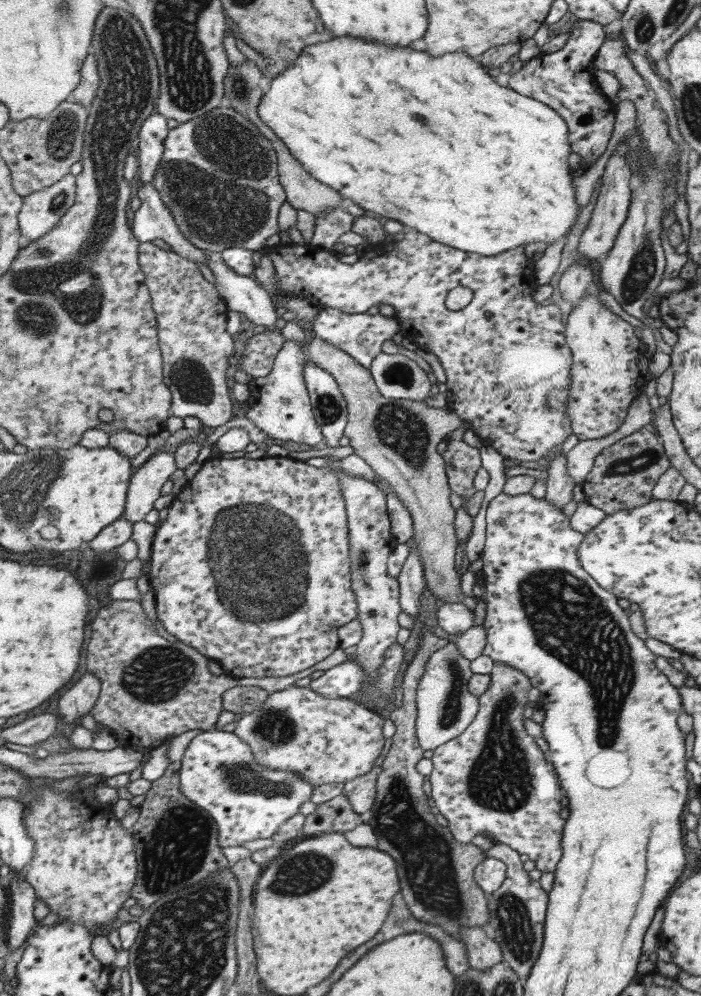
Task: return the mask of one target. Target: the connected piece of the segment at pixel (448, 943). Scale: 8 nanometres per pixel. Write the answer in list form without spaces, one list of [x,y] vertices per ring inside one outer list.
[[[409,916],[409,918],[413,918],[411,920],[413,924],[407,924],[407,928],[409,928],[407,932],[422,932],[439,941],[441,949],[445,952],[445,966],[447,966],[447,970],[453,974],[454,978],[467,972],[470,966],[468,965],[467,955],[465,954],[465,945],[463,945],[461,940],[453,940],[449,934],[443,933],[443,930],[437,926],[419,922],[413,916]]]

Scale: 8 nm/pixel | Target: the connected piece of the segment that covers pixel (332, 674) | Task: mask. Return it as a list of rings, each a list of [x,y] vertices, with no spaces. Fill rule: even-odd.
[[[347,660],[323,671],[321,676],[311,679],[308,686],[318,695],[330,699],[347,699],[357,694],[357,690],[361,690],[363,681],[365,672],[361,670],[361,666],[355,660]]]

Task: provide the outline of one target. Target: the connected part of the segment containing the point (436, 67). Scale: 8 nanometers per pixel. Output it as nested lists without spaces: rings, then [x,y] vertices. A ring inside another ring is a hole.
[[[341,36],[333,42],[317,42],[303,48],[297,60],[285,70],[285,74],[271,80],[269,90],[263,93],[257,103],[257,116],[285,144],[291,152],[290,156],[301,164],[301,168],[305,168],[309,176],[338,192],[347,203],[355,203],[365,212],[396,220],[403,227],[413,228],[447,247],[491,256],[530,242],[545,242],[549,245],[561,239],[561,235],[567,236],[580,210],[575,202],[573,173],[570,173],[567,161],[570,154],[568,128],[561,116],[549,106],[495,83],[483,71],[476,58],[459,51],[447,52],[443,56],[429,56],[411,48],[373,44],[351,36]]]

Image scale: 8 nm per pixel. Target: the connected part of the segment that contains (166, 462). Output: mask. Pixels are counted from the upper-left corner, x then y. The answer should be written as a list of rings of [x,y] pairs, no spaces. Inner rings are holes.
[[[168,451],[149,456],[141,466],[134,469],[128,482],[128,492],[120,518],[131,524],[143,521],[145,514],[160,497],[161,486],[175,469],[173,453]]]

